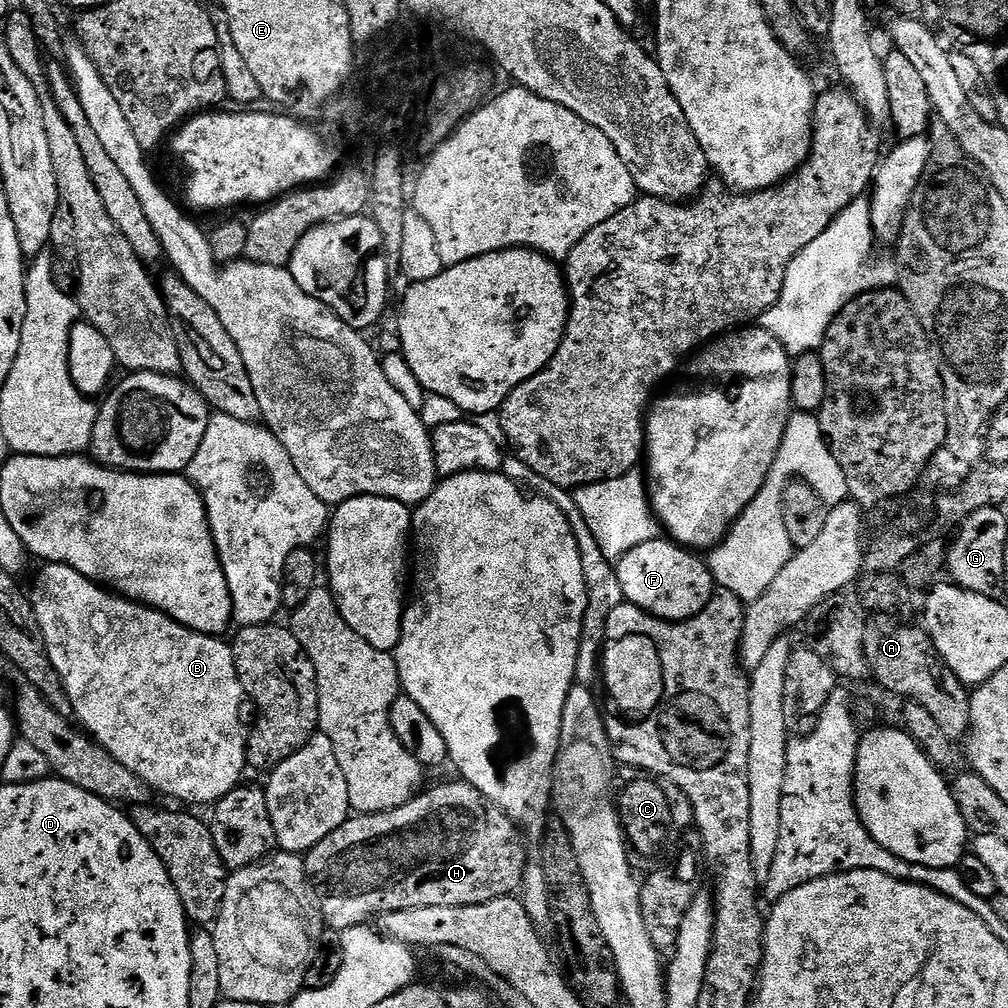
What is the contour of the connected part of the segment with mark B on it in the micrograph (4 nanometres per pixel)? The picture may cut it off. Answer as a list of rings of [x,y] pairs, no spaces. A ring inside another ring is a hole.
[[[45,563],[41,568],[44,569],[37,574],[32,592],[30,588],[32,615],[36,617],[36,625],[42,630],[48,657],[54,670],[58,670],[58,678],[62,678],[62,686],[72,703],[72,716],[78,721],[79,727],[118,762],[122,762],[126,770],[138,774],[138,778],[147,782],[148,787],[159,795],[161,792],[164,796],[173,796],[174,799],[185,800],[188,804],[212,806],[236,789],[241,783],[240,775],[248,764],[248,742],[246,728],[244,732],[244,724],[240,721],[240,707],[246,704],[246,697],[242,682],[238,678],[231,643],[218,636],[207,636],[190,630],[174,622],[166,613],[149,608],[147,604],[138,604],[135,600],[126,600],[119,594],[113,594],[107,587],[95,584],[94,581],[78,574],[78,570],[65,564]]]

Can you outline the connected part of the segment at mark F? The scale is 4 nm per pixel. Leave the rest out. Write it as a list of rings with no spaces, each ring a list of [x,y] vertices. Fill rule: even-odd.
[[[657,538],[634,546],[625,556],[615,561],[618,582],[622,582],[625,601],[638,606],[660,620],[689,620],[704,609],[714,591],[712,572],[695,551],[668,538]]]

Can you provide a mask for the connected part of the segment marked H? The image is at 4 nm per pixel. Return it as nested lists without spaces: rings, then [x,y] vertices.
[[[463,782],[456,784],[440,784],[437,788],[429,787],[413,796],[410,802],[389,812],[370,812],[367,814],[352,814],[344,824],[338,826],[332,834],[327,834],[316,846],[310,849],[303,857],[304,869],[308,872],[309,881],[314,889],[314,895],[320,905],[320,912],[324,916],[324,923],[329,929],[343,930],[353,928],[359,924],[368,924],[384,912],[414,910],[416,907],[430,906],[478,906],[479,903],[490,902],[491,899],[511,896],[524,883],[524,869],[530,863],[529,849],[526,847],[525,837],[516,823],[510,817],[499,812],[497,808],[485,800],[482,793],[474,786]]]

